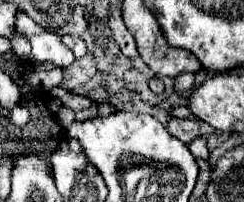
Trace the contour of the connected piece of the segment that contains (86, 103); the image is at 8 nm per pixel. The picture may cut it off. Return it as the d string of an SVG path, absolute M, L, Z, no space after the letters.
M52 87L50 91L48 91L52 97L56 97L62 105L66 105L66 107L70 107L70 109L84 109L84 107L90 107L90 99L86 99L86 97L80 97L80 95L74 95L74 93L70 93L70 91L66 91L64 87Z

